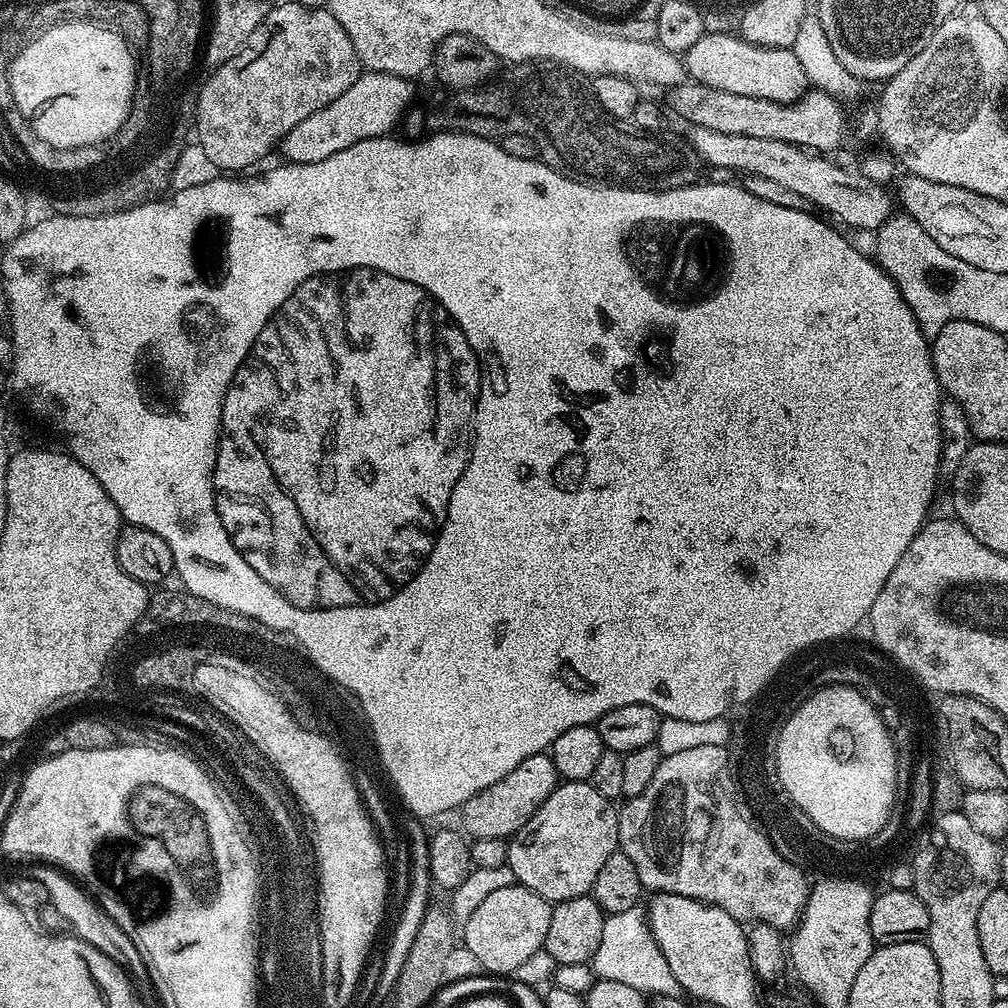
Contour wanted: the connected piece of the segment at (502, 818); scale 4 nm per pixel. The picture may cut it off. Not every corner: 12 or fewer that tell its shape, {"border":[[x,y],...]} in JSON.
{"border":[[551,755],[518,762],[458,815],[472,840],[510,838],[561,780]]}

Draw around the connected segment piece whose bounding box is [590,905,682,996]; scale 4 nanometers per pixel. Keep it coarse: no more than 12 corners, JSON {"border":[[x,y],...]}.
{"border":[[641,905],[604,919],[593,973],[681,995]]}

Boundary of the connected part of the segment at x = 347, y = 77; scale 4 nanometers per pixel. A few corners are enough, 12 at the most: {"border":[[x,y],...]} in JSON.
{"border":[[269,7],[194,102],[240,174],[362,65],[328,8]]}

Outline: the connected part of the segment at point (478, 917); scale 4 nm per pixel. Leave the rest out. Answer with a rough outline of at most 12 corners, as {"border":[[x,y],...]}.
{"border":[[515,882],[462,924],[488,972],[543,949],[553,905]]}

